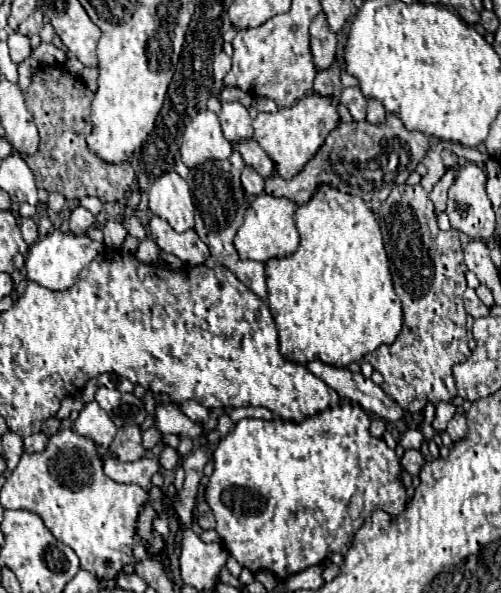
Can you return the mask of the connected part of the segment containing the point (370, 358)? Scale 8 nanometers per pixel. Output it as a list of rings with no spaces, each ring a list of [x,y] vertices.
[[[442,143],[430,147],[422,163],[428,167],[428,173],[422,177],[422,181],[414,187],[410,185],[400,185],[394,187],[384,203],[376,209],[376,217],[380,221],[380,229],[384,235],[384,247],[390,259],[390,273],[394,281],[396,295],[402,301],[404,309],[404,327],[398,335],[398,339],[392,345],[380,345],[376,351],[368,353],[364,361],[368,361],[376,371],[382,373],[384,377],[384,393],[390,395],[404,411],[408,413],[420,413],[426,403],[440,403],[440,401],[450,401],[456,397],[456,387],[454,387],[454,377],[452,377],[452,365],[462,363],[468,359],[470,349],[468,349],[468,337],[466,337],[466,311],[462,305],[462,293],[466,291],[466,265],[462,259],[462,247],[460,247],[460,231],[448,229],[442,231],[436,223],[436,213],[432,207],[432,201],[428,199],[432,187],[440,181],[440,177],[446,173],[446,167],[440,159],[442,153]]]

